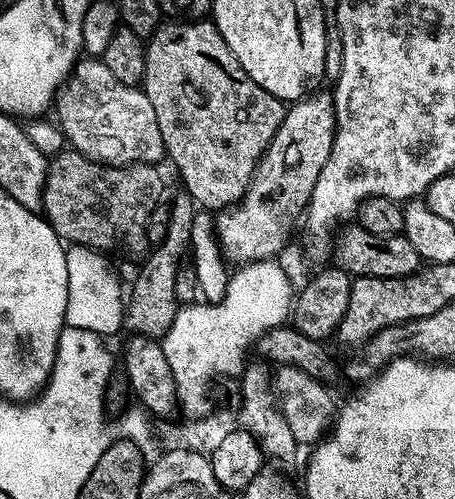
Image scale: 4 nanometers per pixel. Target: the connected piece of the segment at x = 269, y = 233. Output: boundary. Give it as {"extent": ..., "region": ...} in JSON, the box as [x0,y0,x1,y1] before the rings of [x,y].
{"extent":[216,91,336,266],"region":[[[329,91],[313,94],[291,103],[266,153],[254,167],[254,177],[237,204],[221,209],[216,216],[218,244],[227,261],[241,266],[256,260],[273,260],[290,240],[290,231],[310,203],[310,195],[332,154],[336,114]]]}

